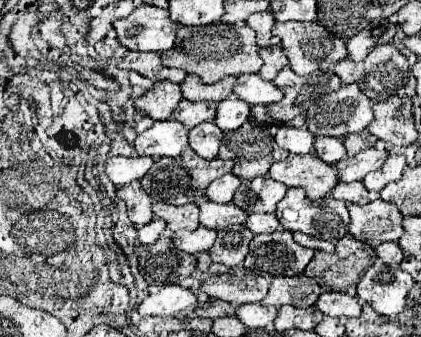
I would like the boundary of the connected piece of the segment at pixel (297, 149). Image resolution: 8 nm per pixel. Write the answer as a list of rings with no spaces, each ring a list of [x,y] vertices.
[[[280,126],[276,134],[278,146],[292,154],[314,154],[314,140],[314,134],[310,134],[306,128]]]

